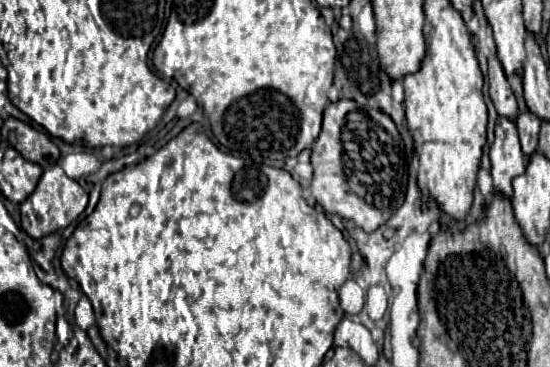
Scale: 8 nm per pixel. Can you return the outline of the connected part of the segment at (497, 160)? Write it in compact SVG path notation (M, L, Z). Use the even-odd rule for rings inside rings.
M505 119L499 121L499 125L495 129L489 159L491 159L493 191L511 199L511 195L513 195L511 181L513 181L513 177L517 177L525 171L525 157L523 157L521 145L519 145L519 135L517 135L515 125L509 127L509 123Z

